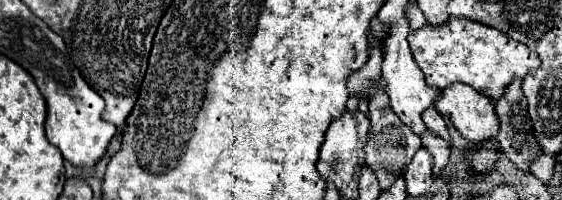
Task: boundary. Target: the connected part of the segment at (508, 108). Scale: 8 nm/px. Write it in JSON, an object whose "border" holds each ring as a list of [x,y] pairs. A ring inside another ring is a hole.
{"border":[[[510,82],[510,88],[506,88],[506,94],[494,102],[494,108],[500,118],[500,148],[522,172],[528,172],[526,166],[530,164],[530,158],[538,154],[538,146],[530,130],[526,98],[520,84],[522,82]]]}

